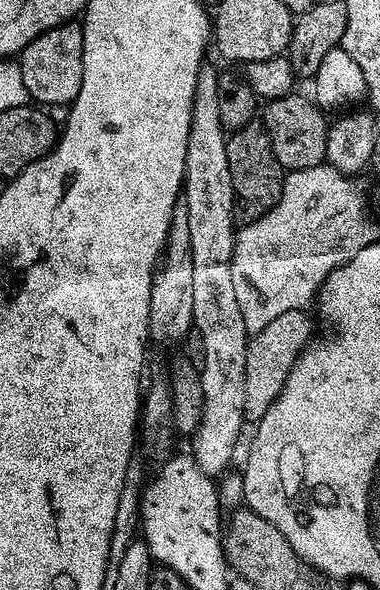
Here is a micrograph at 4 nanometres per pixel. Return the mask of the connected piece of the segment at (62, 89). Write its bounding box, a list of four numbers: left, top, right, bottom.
[18,21,84,105]

